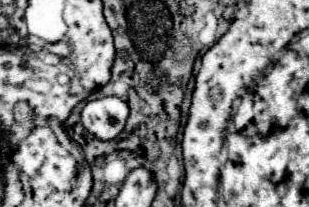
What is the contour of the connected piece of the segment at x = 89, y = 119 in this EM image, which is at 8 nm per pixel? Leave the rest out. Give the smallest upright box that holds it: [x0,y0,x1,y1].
[82,97,128,141]

